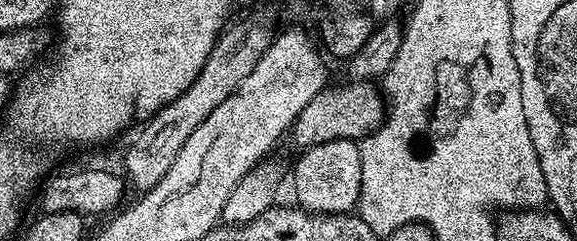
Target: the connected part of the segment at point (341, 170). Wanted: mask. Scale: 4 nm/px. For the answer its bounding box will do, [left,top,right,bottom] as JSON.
[292,139,362,215]

